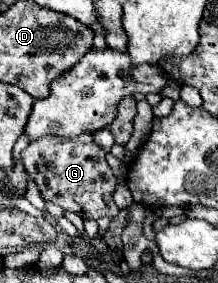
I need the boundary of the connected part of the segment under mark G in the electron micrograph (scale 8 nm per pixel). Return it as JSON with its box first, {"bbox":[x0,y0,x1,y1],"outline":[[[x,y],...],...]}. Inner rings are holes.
{"bbox":[20,132,120,220],"outline":[[[86,132],[86,136],[78,136],[74,140],[44,136],[42,140],[32,140],[20,156],[26,172],[36,182],[44,200],[50,200],[84,220],[98,220],[102,216],[116,216],[120,212],[112,198],[118,182],[106,162],[106,152],[96,144],[94,134]]]}

